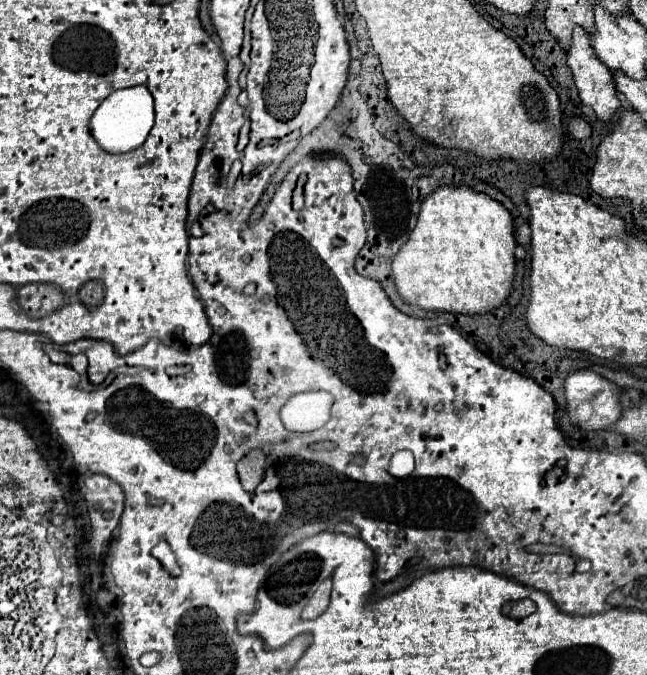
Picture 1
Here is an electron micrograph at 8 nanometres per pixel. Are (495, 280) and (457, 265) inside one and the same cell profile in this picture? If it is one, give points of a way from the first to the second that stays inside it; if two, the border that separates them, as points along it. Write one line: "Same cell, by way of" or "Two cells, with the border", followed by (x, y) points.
Same cell, by way of (489, 283), (470, 268)

